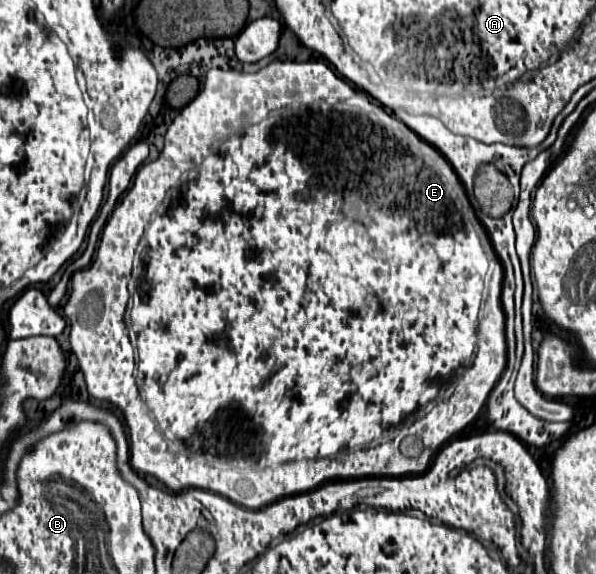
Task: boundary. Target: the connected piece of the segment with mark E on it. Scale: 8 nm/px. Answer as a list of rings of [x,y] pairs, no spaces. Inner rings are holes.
[[[270,62],[268,66],[260,68],[254,74],[246,74],[246,72],[231,67],[208,70],[204,79],[204,86],[198,92],[198,96],[170,124],[170,128],[164,136],[164,150],[160,152],[160,156],[154,162],[142,164],[138,168],[134,182],[132,182],[132,188],[128,190],[128,194],[124,194],[118,208],[108,218],[108,224],[102,232],[100,246],[98,246],[98,252],[96,252],[92,266],[76,272],[72,276],[72,294],[64,306],[64,316],[70,322],[70,348],[78,358],[78,364],[80,364],[80,370],[86,378],[86,386],[88,386],[90,396],[118,406],[124,414],[126,426],[130,430],[130,464],[132,464],[132,468],[138,474],[156,476],[160,482],[164,482],[174,492],[180,492],[186,488],[202,488],[202,490],[222,494],[222,496],[230,498],[232,502],[246,506],[246,508],[252,508],[252,510],[268,506],[268,504],[272,504],[280,498],[286,498],[286,496],[308,492],[308,490],[312,490],[324,482],[368,478],[370,474],[382,474],[382,476],[386,476],[386,474],[388,476],[390,474],[392,476],[422,474],[430,466],[430,460],[436,454],[436,450],[448,438],[452,438],[456,432],[460,432],[466,424],[470,424],[478,416],[478,412],[484,406],[492,386],[498,382],[498,378],[506,366],[506,342],[502,342],[502,348],[494,348],[494,344],[490,344],[488,348],[476,352],[476,348],[478,348],[478,316],[482,316],[482,300],[486,300],[488,288],[502,288],[504,268],[485,228],[472,210],[466,192],[461,188],[462,184],[460,184],[451,164],[432,144],[424,142],[404,122],[400,122],[393,114],[388,114],[382,105],[370,102],[366,92],[360,92],[360,90],[352,88],[348,82],[344,82],[342,78],[338,78],[324,62]],[[212,142],[222,142],[222,144],[218,144],[218,148],[210,148]],[[168,346],[172,346],[172,348],[176,346],[176,352],[170,352]],[[226,452],[230,456],[232,454],[248,454],[246,456],[248,462],[226,462],[224,460]]]

